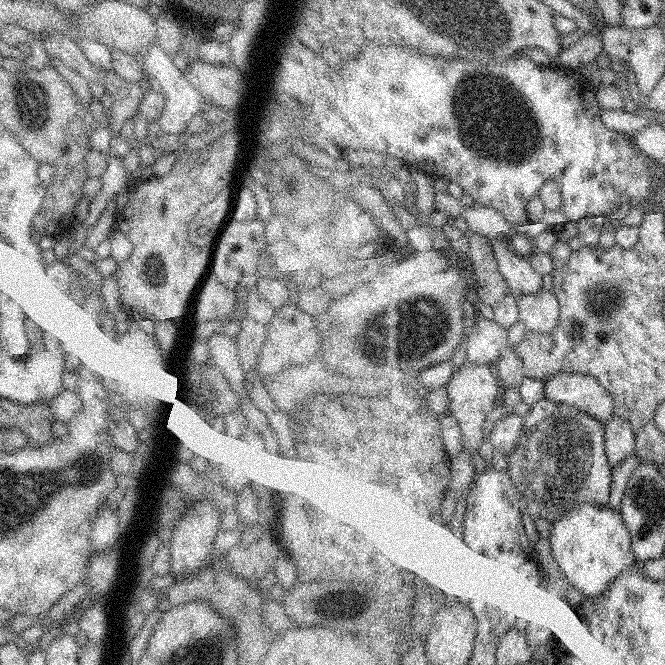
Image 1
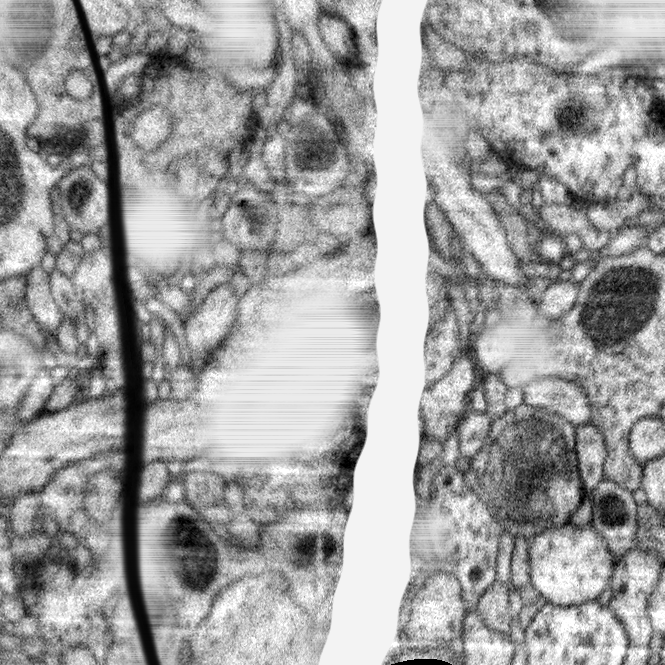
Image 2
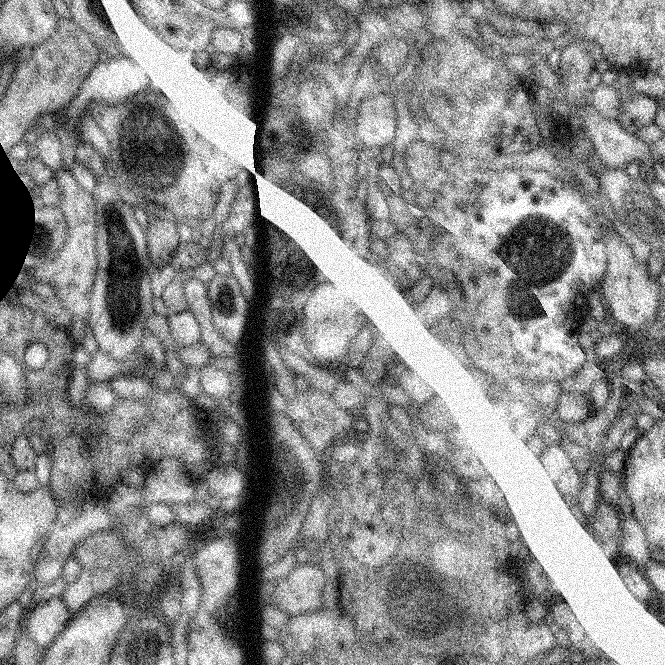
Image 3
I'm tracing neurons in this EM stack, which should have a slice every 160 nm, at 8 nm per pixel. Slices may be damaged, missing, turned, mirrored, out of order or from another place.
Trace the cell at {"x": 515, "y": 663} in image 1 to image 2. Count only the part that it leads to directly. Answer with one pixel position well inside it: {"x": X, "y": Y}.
{"x": 496, "y": 604}

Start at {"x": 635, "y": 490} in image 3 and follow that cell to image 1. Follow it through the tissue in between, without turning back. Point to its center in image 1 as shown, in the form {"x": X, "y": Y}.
{"x": 562, "y": 459}

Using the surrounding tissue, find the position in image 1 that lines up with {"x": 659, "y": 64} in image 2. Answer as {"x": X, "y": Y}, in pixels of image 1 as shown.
{"x": 575, "y": 64}

